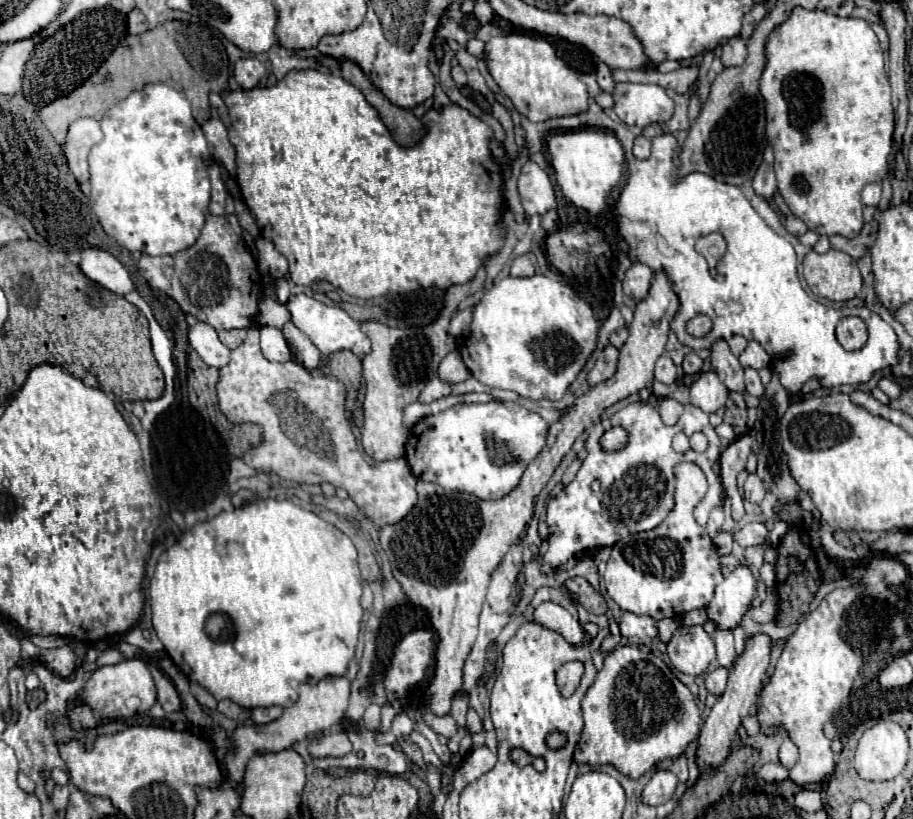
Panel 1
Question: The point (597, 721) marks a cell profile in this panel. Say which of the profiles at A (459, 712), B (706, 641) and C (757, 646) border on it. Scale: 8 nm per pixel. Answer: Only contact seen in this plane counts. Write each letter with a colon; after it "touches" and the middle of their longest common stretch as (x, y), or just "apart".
A: apart
B: touches (671, 666)
C: touches (699, 730)

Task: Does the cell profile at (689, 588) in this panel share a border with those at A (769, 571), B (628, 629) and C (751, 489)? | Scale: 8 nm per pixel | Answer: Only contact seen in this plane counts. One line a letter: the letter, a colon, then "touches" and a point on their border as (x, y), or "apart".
A: apart
B: touches (641, 615)
C: apart

